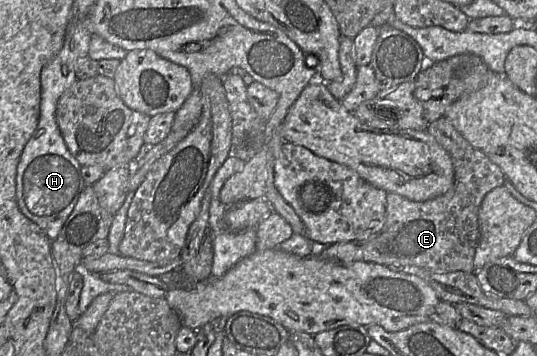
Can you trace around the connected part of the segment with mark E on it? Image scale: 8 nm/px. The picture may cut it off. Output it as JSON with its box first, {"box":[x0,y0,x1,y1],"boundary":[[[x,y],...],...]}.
{"box":[315,116,506,272],"boundary":[[[445,116],[429,122],[425,129],[451,156],[454,169],[452,188],[441,196],[422,202],[412,201],[399,194],[388,192],[385,219],[378,231],[365,239],[327,246],[315,257],[341,262],[373,262],[387,267],[394,264],[415,265],[435,272],[475,272],[474,255],[480,238],[479,207],[488,192],[496,187],[504,186],[506,177],[499,166],[482,151],[473,147]]]}

